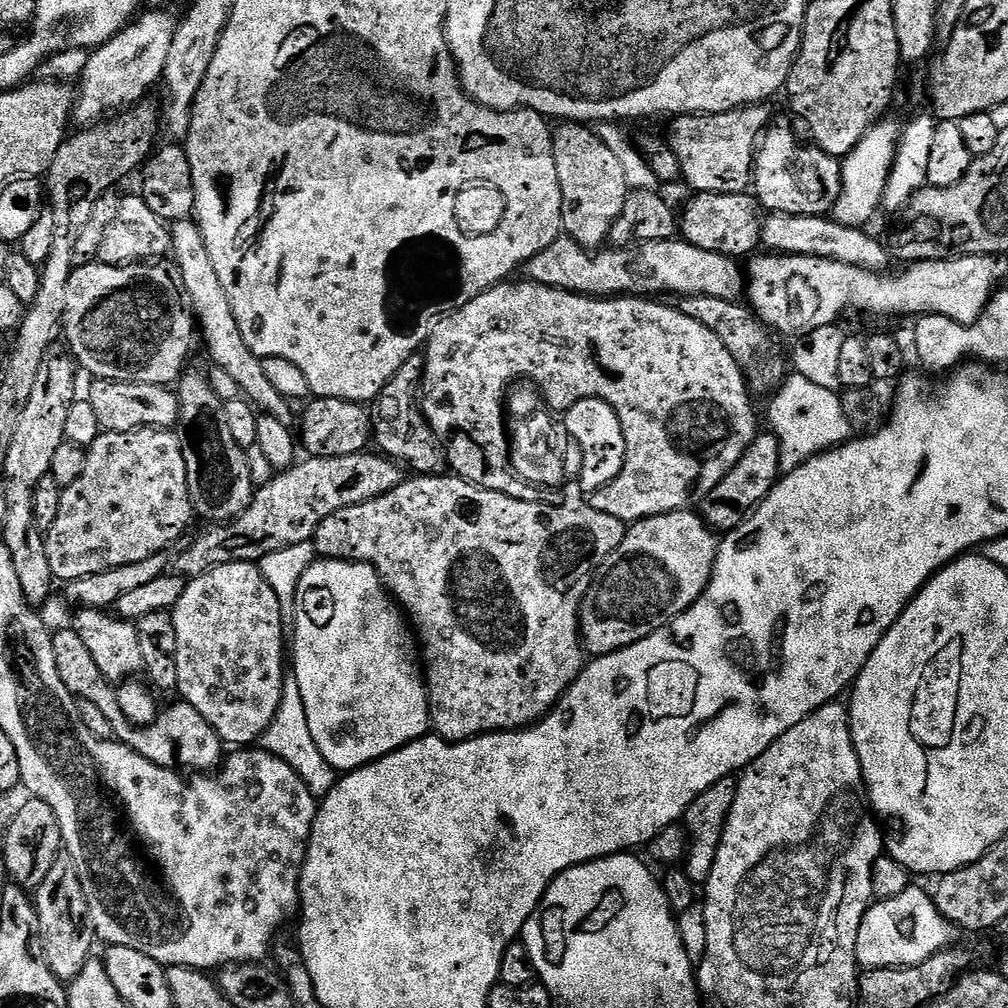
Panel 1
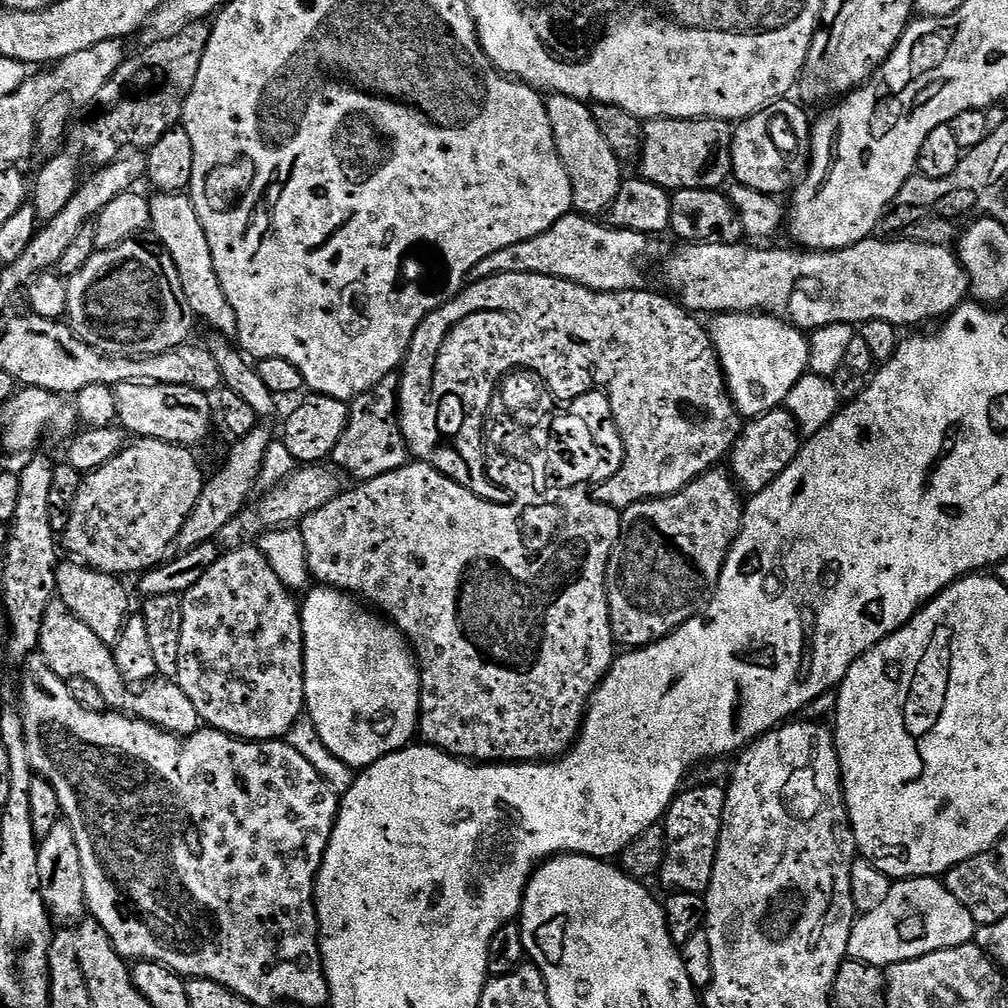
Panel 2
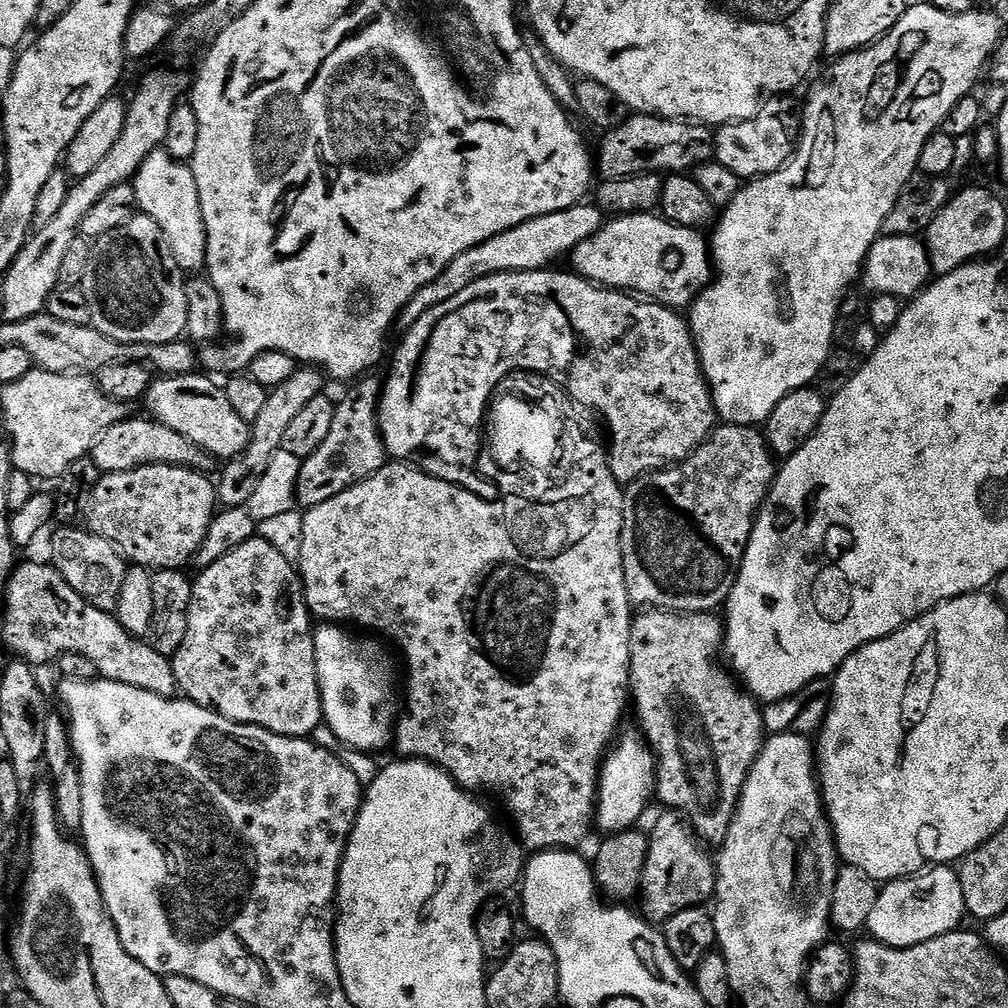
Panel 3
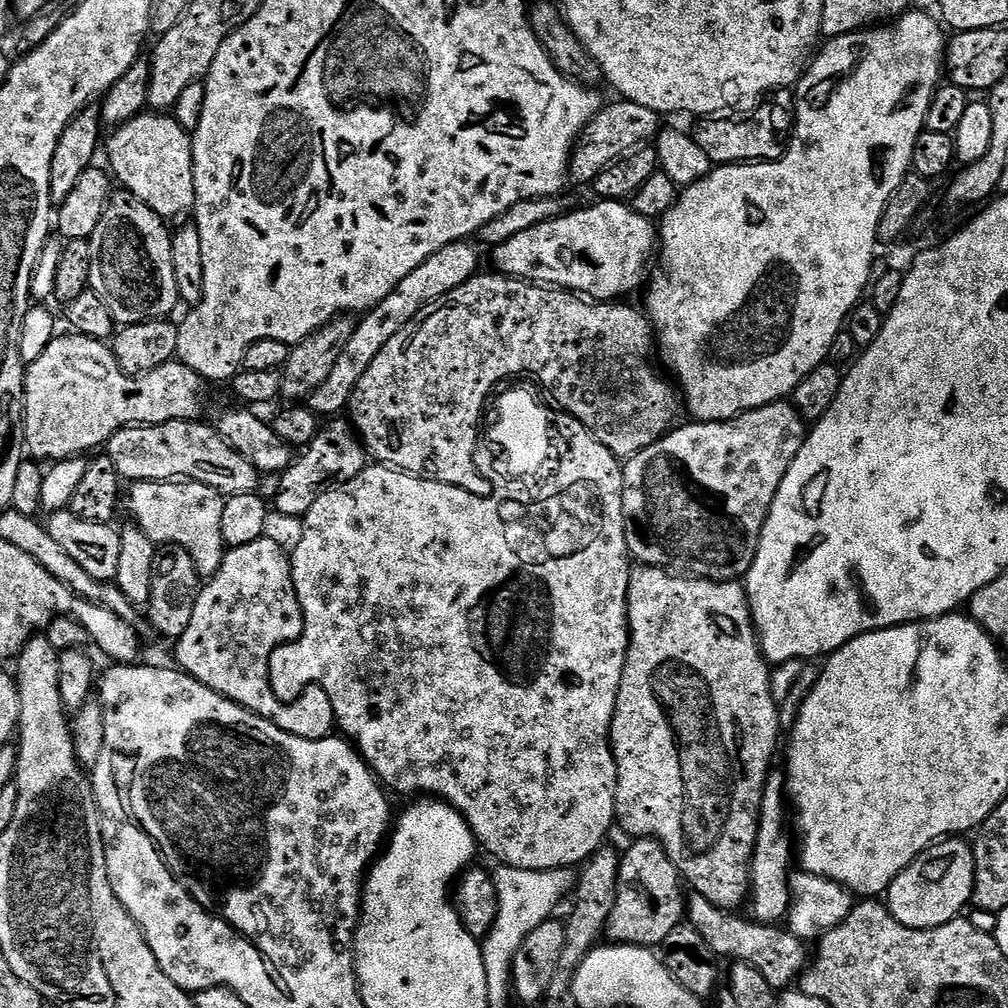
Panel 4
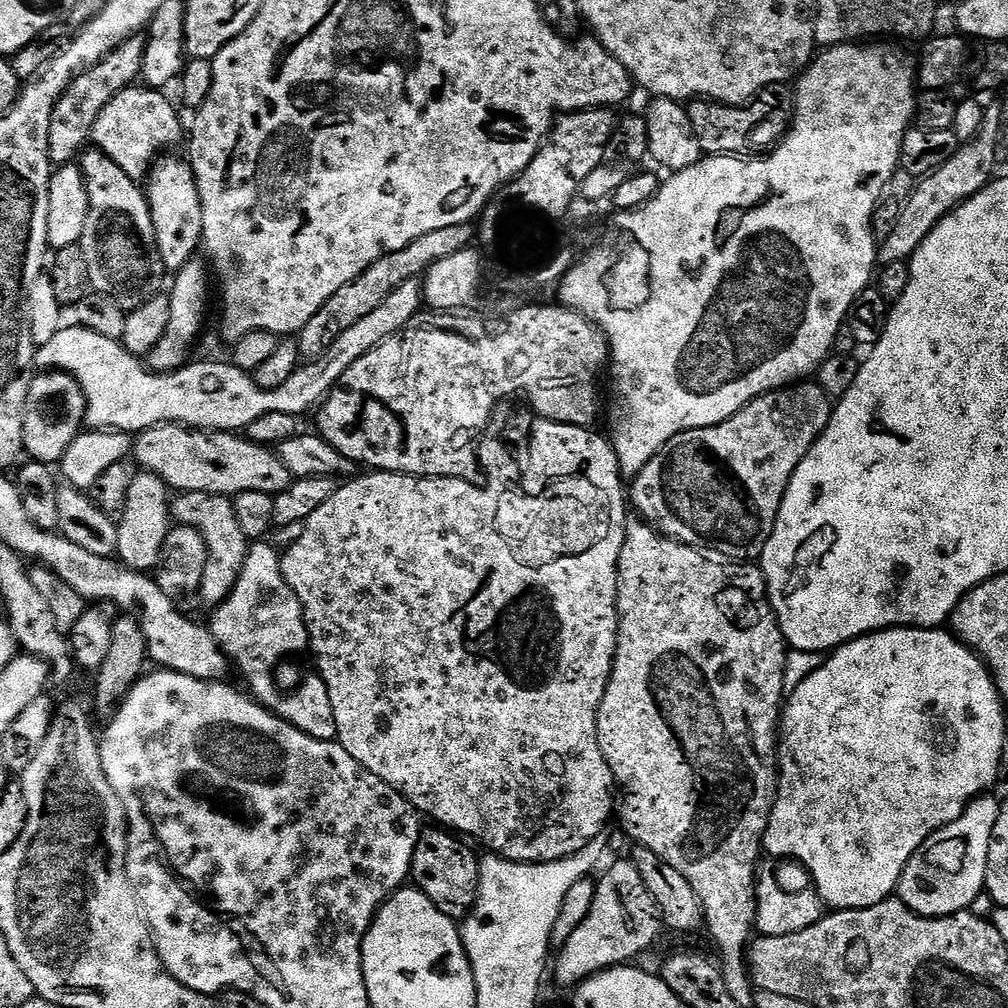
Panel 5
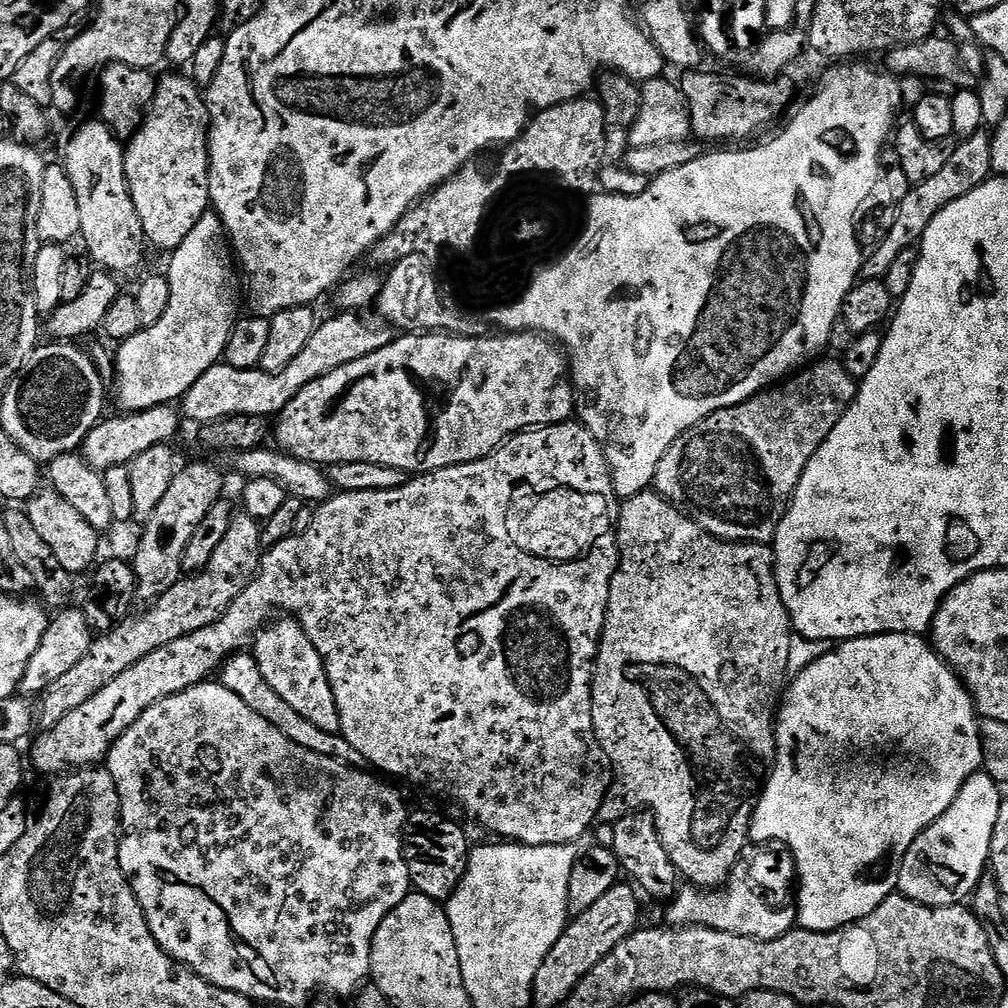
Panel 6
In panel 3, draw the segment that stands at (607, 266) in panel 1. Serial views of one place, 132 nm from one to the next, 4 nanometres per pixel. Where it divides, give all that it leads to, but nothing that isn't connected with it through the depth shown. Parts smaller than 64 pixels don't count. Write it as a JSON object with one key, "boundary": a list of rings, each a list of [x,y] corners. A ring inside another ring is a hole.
{"boundary":[[[581,202],[566,210],[558,210],[554,214],[542,214],[538,218],[530,218],[502,234],[494,234],[486,242],[458,254],[442,274],[434,282],[422,286],[410,302],[400,312],[399,323],[407,326],[418,322],[426,310],[434,310],[442,302],[454,298],[461,290],[466,290],[470,282],[478,282],[487,276],[499,272],[538,272],[547,269],[555,260],[560,260],[571,254],[578,245],[586,242],[586,238],[594,235],[601,224],[605,223],[605,213],[601,212],[592,202]]]}

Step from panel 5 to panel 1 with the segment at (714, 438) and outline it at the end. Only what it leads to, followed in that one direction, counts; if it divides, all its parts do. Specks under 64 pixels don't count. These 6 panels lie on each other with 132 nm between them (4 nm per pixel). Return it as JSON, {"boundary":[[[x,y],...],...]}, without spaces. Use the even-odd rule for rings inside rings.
{"boundary":[[[696,510],[667,512],[635,521],[625,531],[622,542],[614,554],[596,569],[590,590],[580,605],[580,638],[593,657],[609,656],[630,647],[634,642],[665,628],[674,618],[681,616],[708,589],[716,565],[718,536],[709,528],[704,517]]]}

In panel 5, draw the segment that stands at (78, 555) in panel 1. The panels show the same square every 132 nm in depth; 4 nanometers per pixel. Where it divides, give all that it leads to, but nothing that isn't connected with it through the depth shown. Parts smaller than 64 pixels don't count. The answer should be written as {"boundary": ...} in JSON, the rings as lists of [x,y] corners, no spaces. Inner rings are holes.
{"boundary":[[[190,492],[183,500],[183,519],[191,528],[198,530],[198,534],[202,534],[208,551],[208,561],[204,567],[204,577],[198,596],[199,599],[204,599],[208,606],[215,606],[221,604],[234,590],[242,566],[246,562],[250,542],[246,534],[242,534],[242,526],[238,526],[238,516],[234,514],[234,506],[229,497]]]}

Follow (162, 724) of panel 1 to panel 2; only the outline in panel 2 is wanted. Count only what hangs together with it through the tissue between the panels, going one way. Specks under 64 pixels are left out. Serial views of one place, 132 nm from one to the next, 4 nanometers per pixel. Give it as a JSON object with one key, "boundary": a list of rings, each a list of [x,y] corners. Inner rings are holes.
{"boundary":[[[58,598],[46,610],[38,652],[44,657],[48,669],[66,682],[74,678],[94,682],[94,686],[98,686],[98,694],[102,694],[111,711],[122,712],[135,720],[145,720],[147,724],[164,732],[175,732],[177,736],[189,736],[202,726],[198,710],[194,710],[194,702],[186,698],[186,690],[182,690],[175,679],[157,678],[133,690],[122,674],[118,674],[110,645],[102,642],[102,638],[98,638],[98,634],[94,634],[94,630],[90,630],[90,626],[86,626],[86,622],[78,619]]]}

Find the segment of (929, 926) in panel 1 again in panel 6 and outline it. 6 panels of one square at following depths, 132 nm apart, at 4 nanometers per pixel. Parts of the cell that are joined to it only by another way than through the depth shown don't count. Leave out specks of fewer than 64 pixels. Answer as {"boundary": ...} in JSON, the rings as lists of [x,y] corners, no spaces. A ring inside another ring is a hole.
{"boundary":[[[987,771],[975,772],[970,777],[962,790],[958,790],[958,798],[954,798],[950,810],[946,810],[942,818],[935,820],[913,844],[907,845],[908,853],[900,867],[899,895],[909,896],[919,904],[941,908],[964,904],[975,893],[985,879],[986,869],[990,864],[994,826],[998,823],[998,810],[1002,799],[1000,792],[1001,785],[997,784],[996,779],[988,775]]]}

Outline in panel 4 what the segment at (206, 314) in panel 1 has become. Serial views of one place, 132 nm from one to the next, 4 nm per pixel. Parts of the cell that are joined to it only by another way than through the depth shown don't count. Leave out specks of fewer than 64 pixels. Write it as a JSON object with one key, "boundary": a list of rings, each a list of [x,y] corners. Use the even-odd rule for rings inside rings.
{"boundary":[[[148,110],[119,125],[113,132],[116,133],[106,140],[107,167],[123,191],[134,194],[134,198],[146,202],[154,214],[165,218],[195,209],[192,138],[176,121],[175,115]]]}

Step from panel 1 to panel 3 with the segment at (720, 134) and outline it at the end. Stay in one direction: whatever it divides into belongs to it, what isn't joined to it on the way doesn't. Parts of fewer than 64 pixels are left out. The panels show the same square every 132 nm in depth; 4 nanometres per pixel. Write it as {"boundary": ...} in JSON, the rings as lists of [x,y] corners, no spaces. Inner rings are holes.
{"boundary":[[[632,114],[617,128],[607,129],[600,140],[600,149],[594,152],[594,168],[601,181],[625,180],[627,176],[640,176],[643,172],[653,174],[684,174],[700,164],[707,164],[714,156],[714,132],[707,124],[686,120],[665,120],[662,116]]]}

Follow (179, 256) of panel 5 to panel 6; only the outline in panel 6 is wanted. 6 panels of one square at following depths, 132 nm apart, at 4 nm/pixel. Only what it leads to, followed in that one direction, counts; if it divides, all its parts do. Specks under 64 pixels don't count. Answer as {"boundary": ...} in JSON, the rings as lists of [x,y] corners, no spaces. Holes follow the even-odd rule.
{"boundary":[[[187,75],[168,76],[160,80],[150,107],[136,133],[124,149],[126,182],[134,198],[134,210],[142,222],[144,239],[149,245],[161,248],[164,254],[186,242],[186,234],[194,230],[198,218],[209,211],[208,198],[208,106],[201,89]]]}

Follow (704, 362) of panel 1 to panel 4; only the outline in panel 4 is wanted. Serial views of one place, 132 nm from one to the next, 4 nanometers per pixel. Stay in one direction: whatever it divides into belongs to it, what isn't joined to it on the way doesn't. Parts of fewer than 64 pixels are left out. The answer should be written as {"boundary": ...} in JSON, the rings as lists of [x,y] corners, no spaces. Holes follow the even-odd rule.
{"boundary":[[[503,274],[484,275],[473,276],[471,280],[462,286],[458,286],[458,290],[450,290],[450,294],[438,298],[433,304],[427,304],[421,312],[414,314],[414,318],[410,318],[410,322],[406,322],[406,326],[402,326],[402,330],[398,330],[398,334],[394,334],[394,338],[390,338],[390,342],[386,342],[386,346],[382,346],[378,358],[374,358],[374,362],[370,362],[370,370],[366,370],[366,374],[362,374],[362,378],[352,395],[352,401],[348,404],[347,411],[352,412],[350,423],[356,429],[356,435],[360,437],[369,457],[377,465],[399,468],[402,472],[409,472],[412,476],[420,476],[424,480],[458,486],[475,496],[491,496],[493,486],[486,478],[480,476],[475,468],[478,433],[482,428],[482,425],[480,426],[480,411],[484,408],[484,399],[491,394],[492,387],[499,380],[504,380],[507,376],[520,376],[523,372],[540,372],[541,382],[552,391],[553,401],[551,400],[551,403],[557,409],[571,415],[573,420],[582,422],[582,426],[586,426],[586,430],[592,432],[594,438],[598,438],[598,442],[602,442],[602,446],[606,446],[606,450],[610,450],[610,454],[614,454],[617,458],[636,456],[642,450],[646,450],[646,446],[658,442],[672,431],[677,423],[676,415],[679,414],[680,408],[682,412],[682,404],[678,399],[677,389],[675,387],[672,389],[656,373],[656,368],[652,365],[652,356],[654,360],[654,329],[652,321],[641,309],[639,312],[638,309],[624,304],[625,302],[592,303],[571,292],[553,290],[548,286],[533,284]]]}

